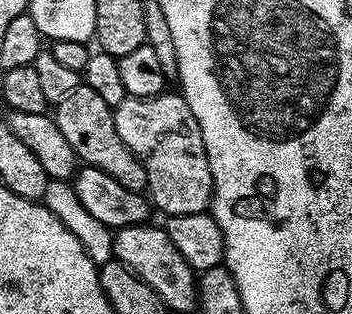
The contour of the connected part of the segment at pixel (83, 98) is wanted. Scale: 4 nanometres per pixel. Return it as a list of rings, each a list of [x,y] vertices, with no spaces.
[[[81,84],[78,89],[71,91],[71,95],[67,95],[67,99],[63,99],[63,103],[55,107],[55,120],[59,131],[67,135],[67,143],[71,143],[71,147],[77,153],[78,162],[111,175],[115,183],[136,193],[146,188],[147,171],[143,163],[139,163],[131,147],[127,147],[123,139],[119,139],[119,131],[115,131],[113,109],[107,103],[103,103],[102,97],[91,91],[91,87]]]

